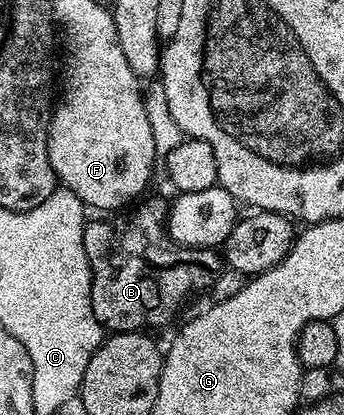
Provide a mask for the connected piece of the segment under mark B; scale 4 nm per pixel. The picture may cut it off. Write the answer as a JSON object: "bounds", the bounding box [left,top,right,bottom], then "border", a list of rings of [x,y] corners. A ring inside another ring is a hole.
{"bounds":[84,197,224,333],"border":[[[154,197],[151,201],[143,200],[138,210],[131,215],[126,221],[126,226],[122,229],[122,234],[110,233],[110,225],[106,221],[87,220],[86,230],[84,231],[84,251],[88,255],[88,263],[90,264],[90,274],[92,275],[92,311],[96,315],[96,319],[102,324],[103,330],[110,333],[137,333],[139,331],[155,331],[161,325],[166,325],[178,313],[178,308],[186,301],[186,296],[193,289],[209,290],[213,286],[214,280],[224,271],[224,257],[218,249],[193,249],[187,245],[176,243],[166,232],[166,214],[168,212],[167,202],[161,201],[160,198]]]}

